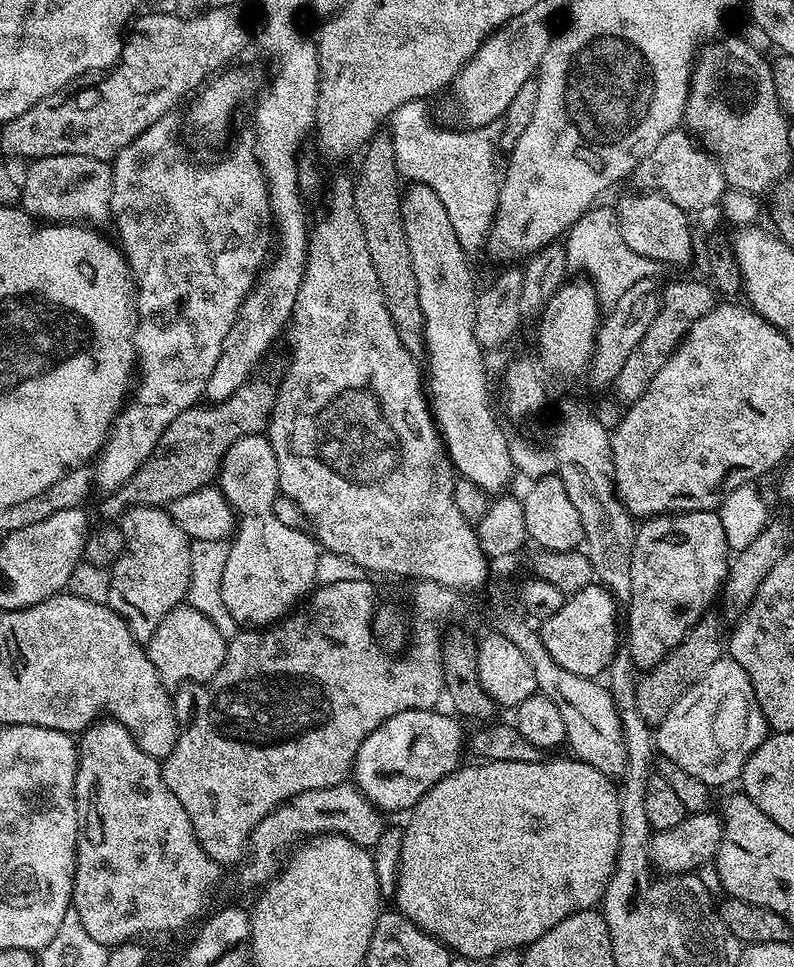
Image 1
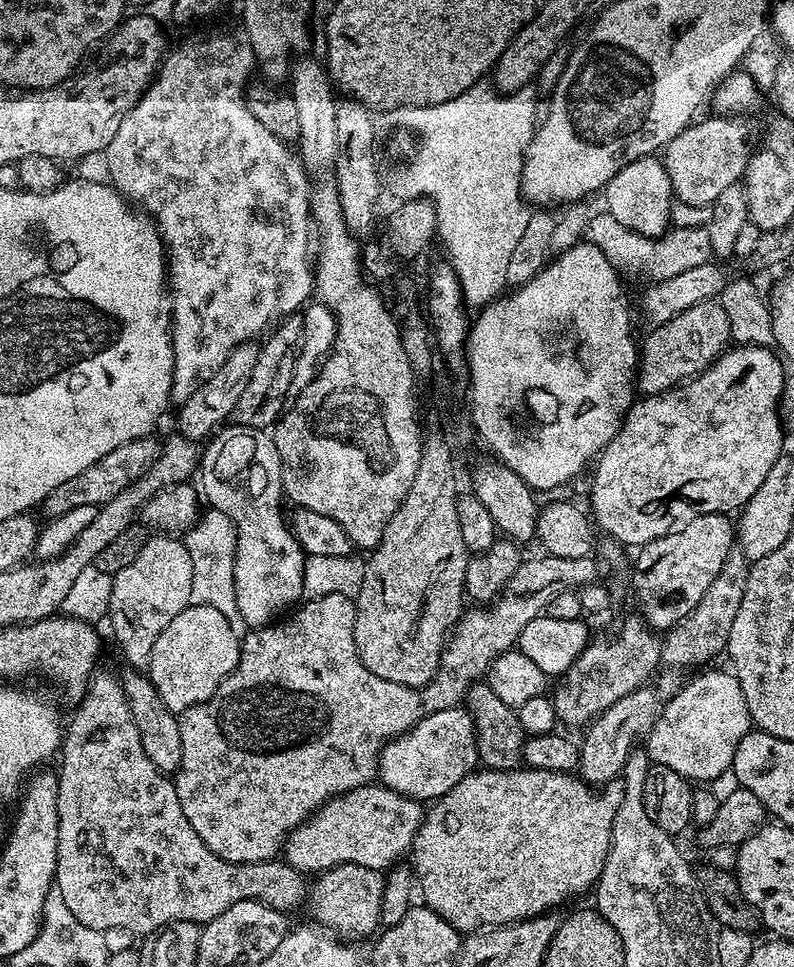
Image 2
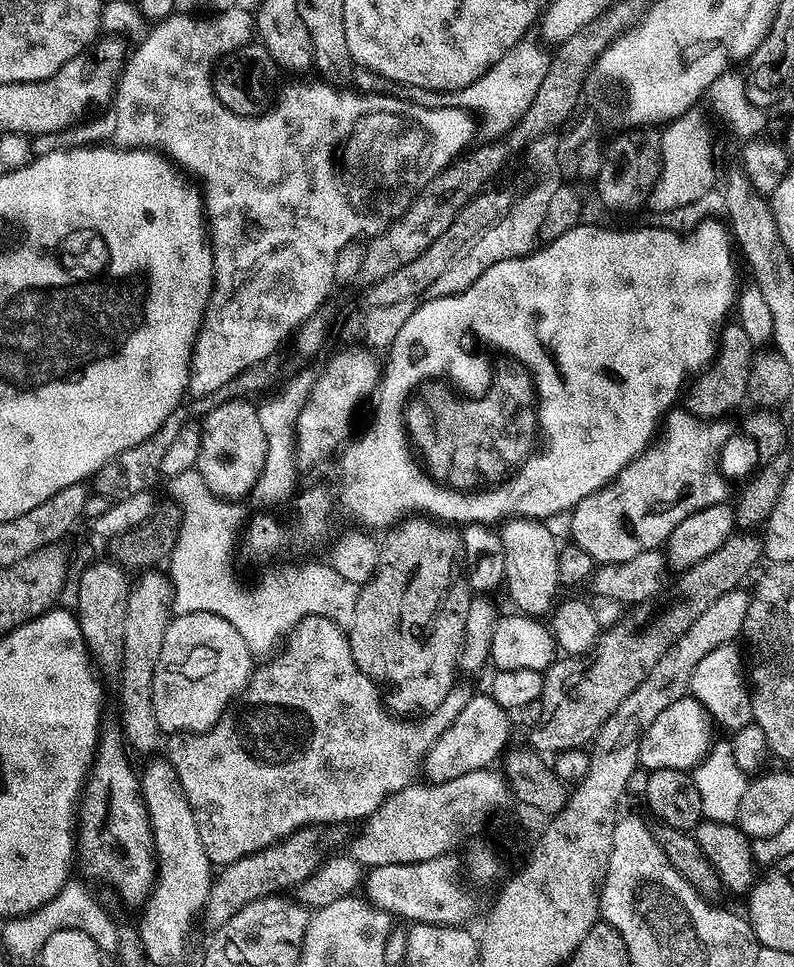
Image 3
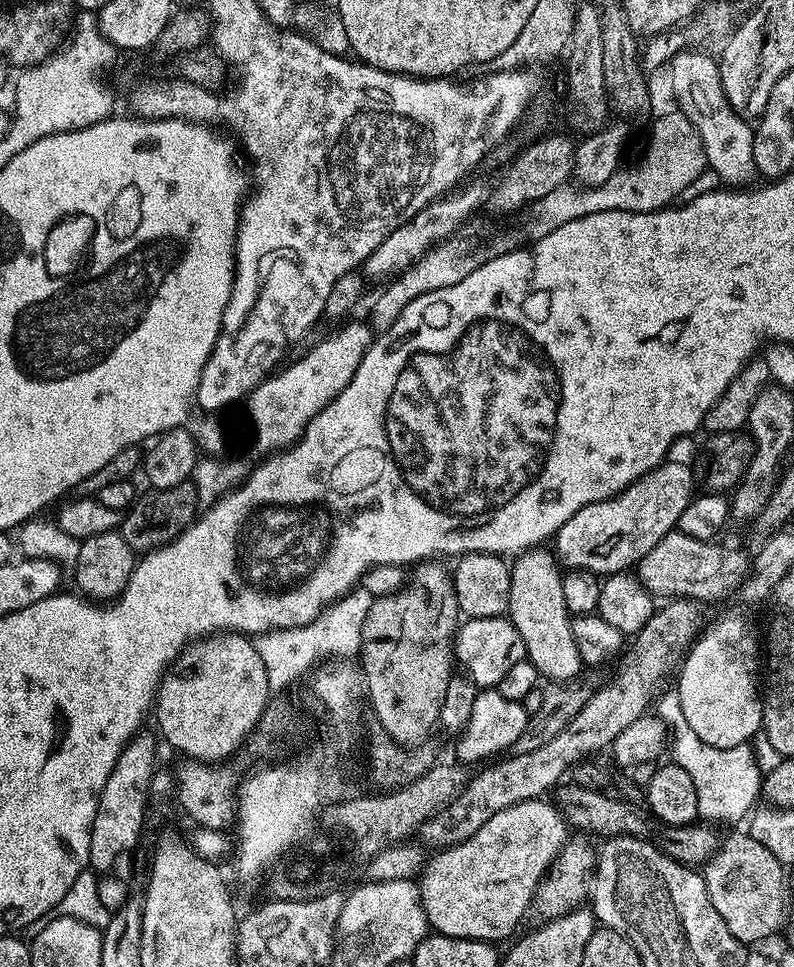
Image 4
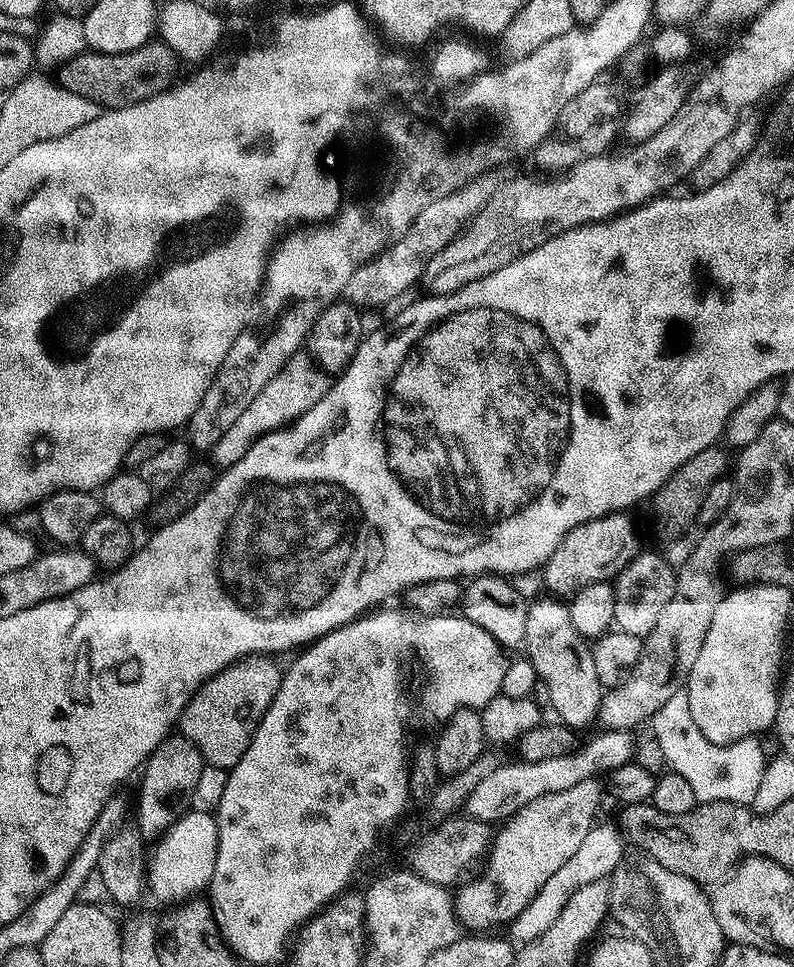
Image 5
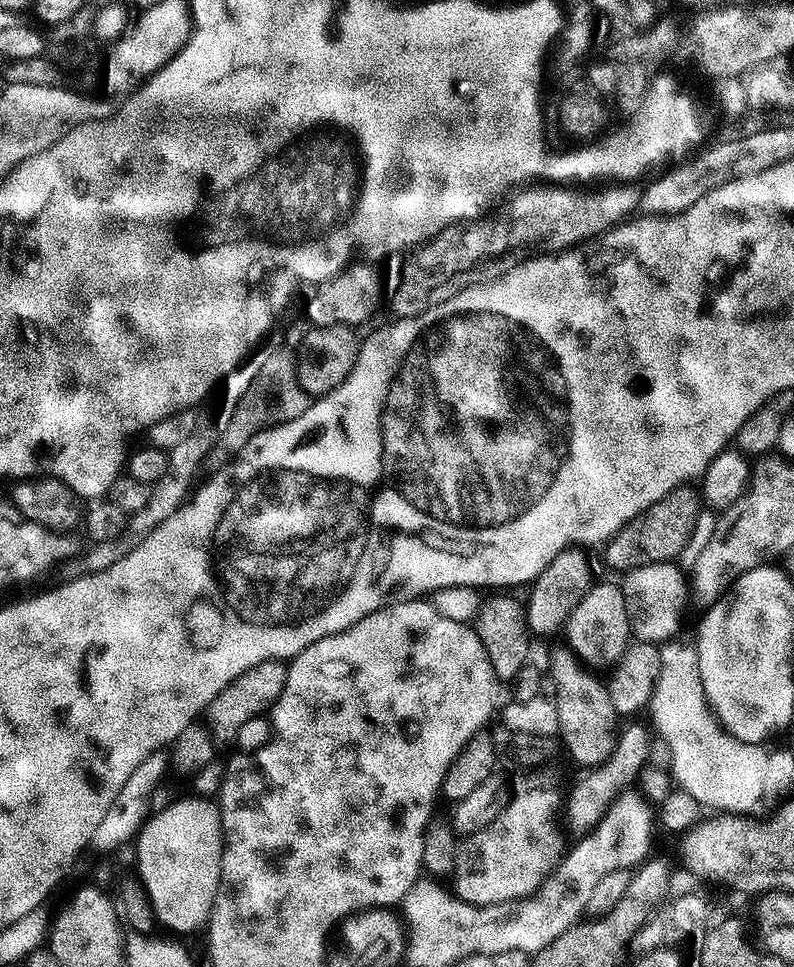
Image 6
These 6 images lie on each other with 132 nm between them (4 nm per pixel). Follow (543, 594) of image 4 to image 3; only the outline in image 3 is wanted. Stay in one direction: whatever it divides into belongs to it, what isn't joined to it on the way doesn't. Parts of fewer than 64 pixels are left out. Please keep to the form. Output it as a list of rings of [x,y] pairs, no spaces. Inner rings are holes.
[[[508,518],[499,525],[502,538],[502,550],[506,550],[506,574],[504,584],[508,588],[508,596],[517,604],[519,611],[525,616],[537,618],[551,613],[557,603],[556,591],[562,588],[558,574],[558,554],[560,548],[556,544],[556,536],[540,524],[536,518]]]

